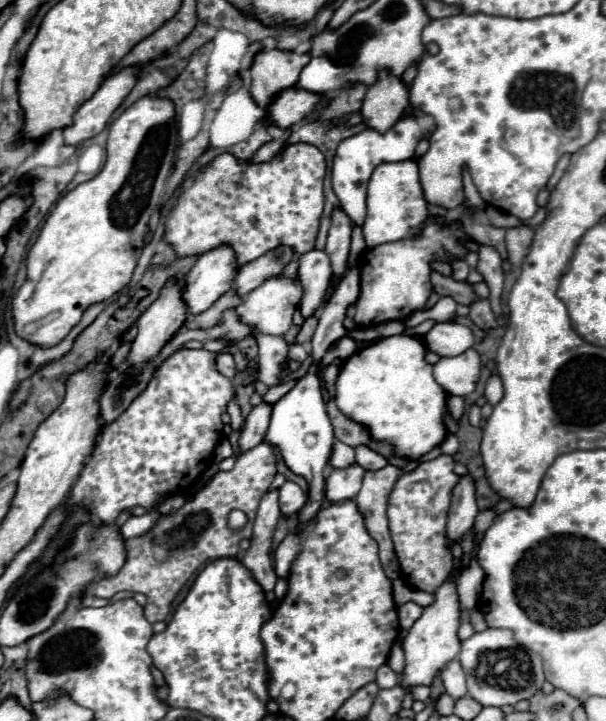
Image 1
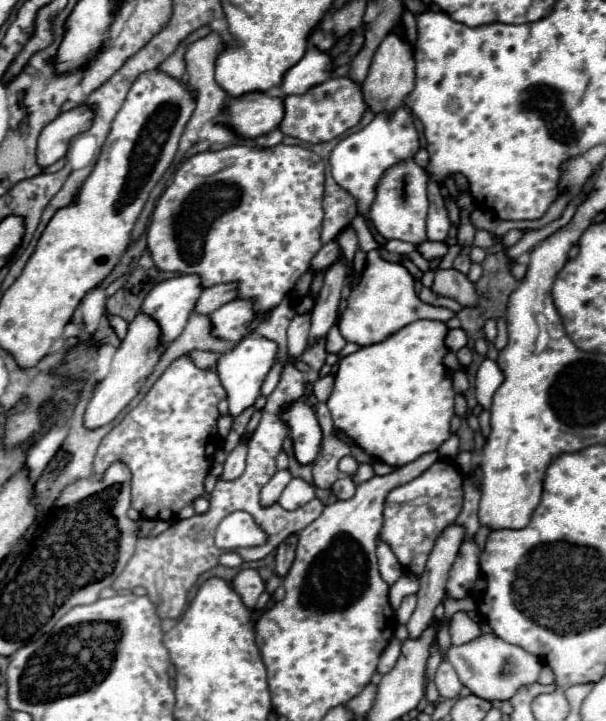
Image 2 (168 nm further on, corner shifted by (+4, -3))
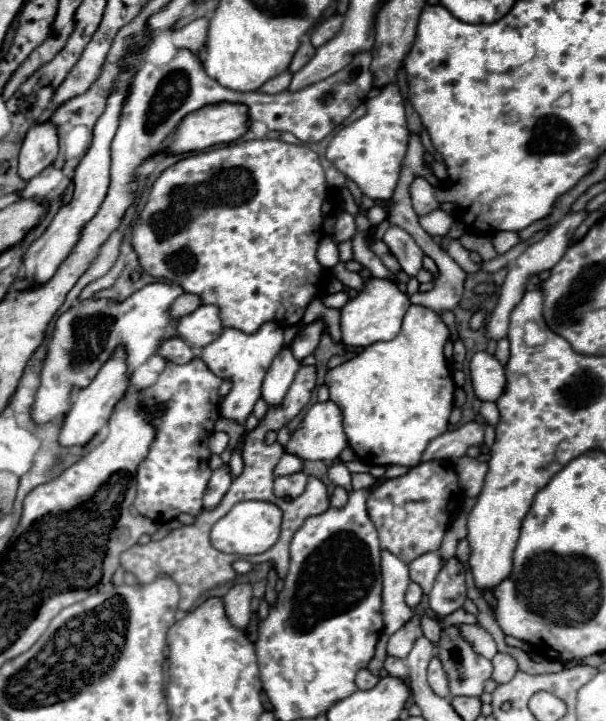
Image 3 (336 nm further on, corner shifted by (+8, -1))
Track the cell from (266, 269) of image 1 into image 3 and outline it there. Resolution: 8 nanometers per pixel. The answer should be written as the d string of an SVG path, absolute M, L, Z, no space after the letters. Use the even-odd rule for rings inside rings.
M184 293L170 307L170 315L172 317L186 317L186 315L194 313L194 309L198 309L200 305L202 305L202 301L198 301L198 297L194 297L192 293Z

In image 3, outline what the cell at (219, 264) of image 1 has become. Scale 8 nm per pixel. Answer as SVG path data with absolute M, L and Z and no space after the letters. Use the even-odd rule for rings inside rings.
M162 281L150 283L130 295L122 303L108 299L86 299L70 307L56 321L54 335L48 343L48 355L44 359L42 383L32 405L32 419L36 423L48 423L68 413L68 395L72 387L86 387L96 377L100 367L108 361L118 345L126 347L128 371L134 373L138 365L158 353L158 345L164 341L164 329L172 321L170 305L184 293L180 285L168 285Z

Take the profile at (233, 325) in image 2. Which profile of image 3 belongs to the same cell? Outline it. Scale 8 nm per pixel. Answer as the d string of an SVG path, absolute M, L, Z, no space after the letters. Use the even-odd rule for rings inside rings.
M202 305L178 323L178 335L190 347L206 347L218 333L222 333L222 329L224 325L218 321L218 309L214 309L214 305Z

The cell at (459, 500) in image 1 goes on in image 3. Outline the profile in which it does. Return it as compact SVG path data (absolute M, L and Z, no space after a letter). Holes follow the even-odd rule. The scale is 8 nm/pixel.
M414 615L410 619L410 625L404 625L398 633L390 635L388 641L388 655L392 657L406 657L410 653L410 649L414 647L414 641L422 637L422 625L418 621L418 615Z

